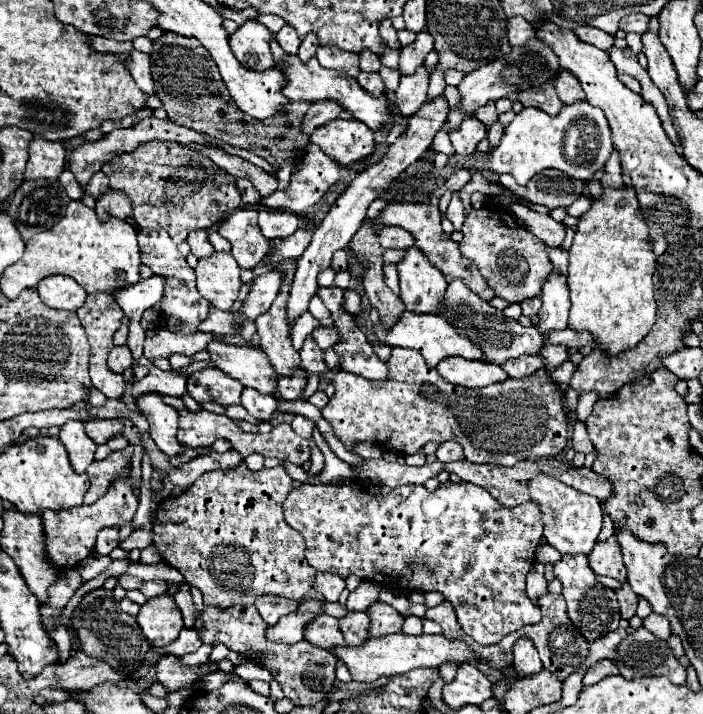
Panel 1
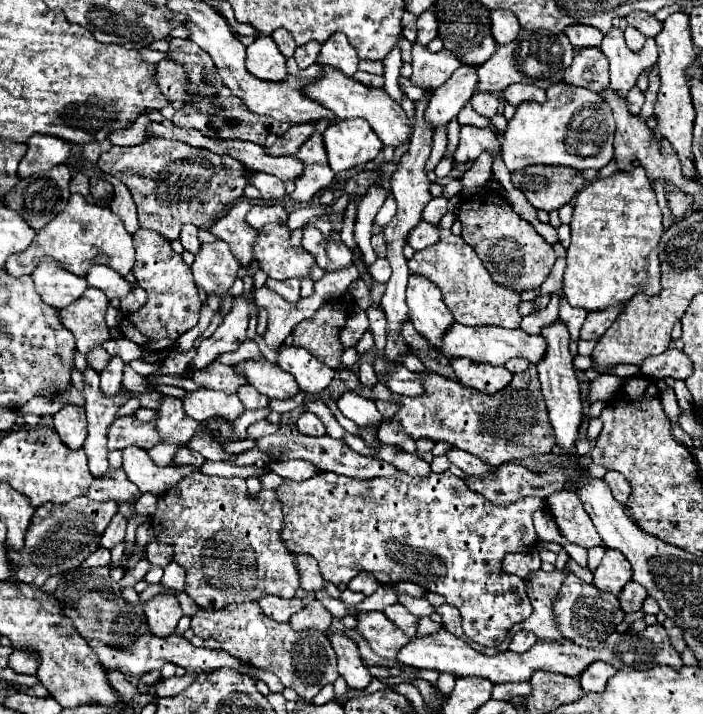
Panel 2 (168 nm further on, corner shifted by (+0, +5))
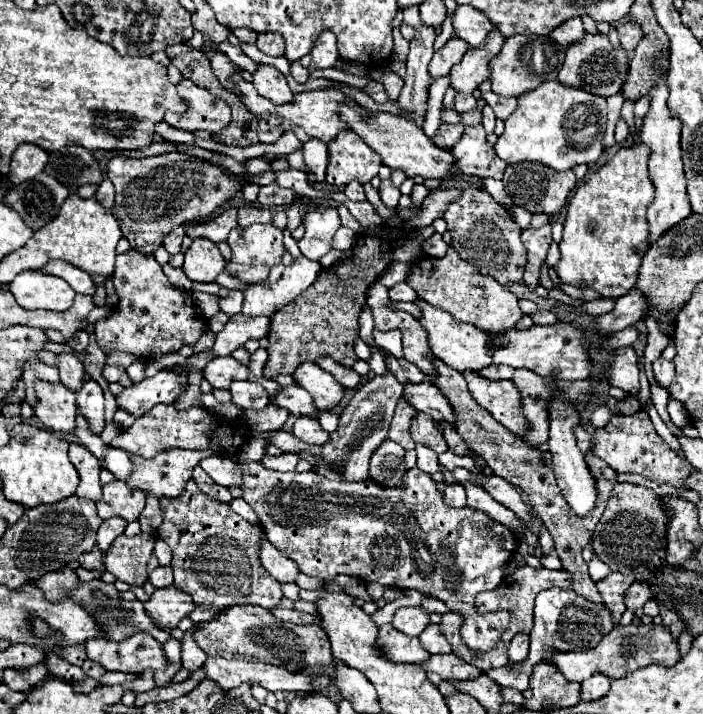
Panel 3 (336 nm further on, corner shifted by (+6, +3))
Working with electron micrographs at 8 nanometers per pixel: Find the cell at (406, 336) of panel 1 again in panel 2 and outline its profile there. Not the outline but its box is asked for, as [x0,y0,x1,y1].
[432,323,546,365]

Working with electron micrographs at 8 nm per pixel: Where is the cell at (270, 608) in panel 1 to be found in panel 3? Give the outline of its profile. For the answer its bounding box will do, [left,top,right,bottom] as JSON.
[272,609,316,625]

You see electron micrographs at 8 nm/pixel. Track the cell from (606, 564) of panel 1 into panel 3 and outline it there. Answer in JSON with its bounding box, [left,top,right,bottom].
[598,573,636,625]

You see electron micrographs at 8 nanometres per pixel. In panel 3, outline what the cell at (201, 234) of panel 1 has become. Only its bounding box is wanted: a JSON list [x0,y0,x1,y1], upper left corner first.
[162,227,184,255]

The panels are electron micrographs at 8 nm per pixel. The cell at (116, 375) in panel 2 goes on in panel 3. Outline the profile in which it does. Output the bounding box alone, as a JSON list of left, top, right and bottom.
[78,381,104,435]

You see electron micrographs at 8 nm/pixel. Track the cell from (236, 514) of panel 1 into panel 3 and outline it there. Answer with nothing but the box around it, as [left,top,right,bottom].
[156,481,280,611]

